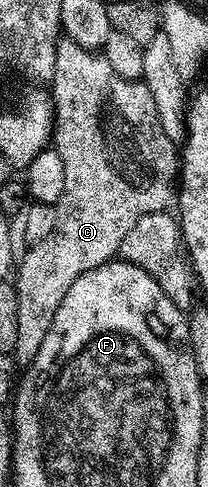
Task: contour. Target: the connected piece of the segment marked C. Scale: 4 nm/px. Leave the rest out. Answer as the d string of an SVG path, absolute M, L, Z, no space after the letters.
M60 40L50 77L49 92L51 103L55 106L53 148L64 161L64 191L57 204L56 226L52 233L32 244L23 262L19 261L17 265L20 277L20 281L17 281L17 323L23 331L47 330L69 287L73 287L77 279L85 275L85 271L104 268L120 252L122 240L139 219L166 210L170 201L172 204L181 164L176 142L171 141L162 130L149 87L142 79L130 81L117 75L102 52L81 47L81 43L76 41Z

